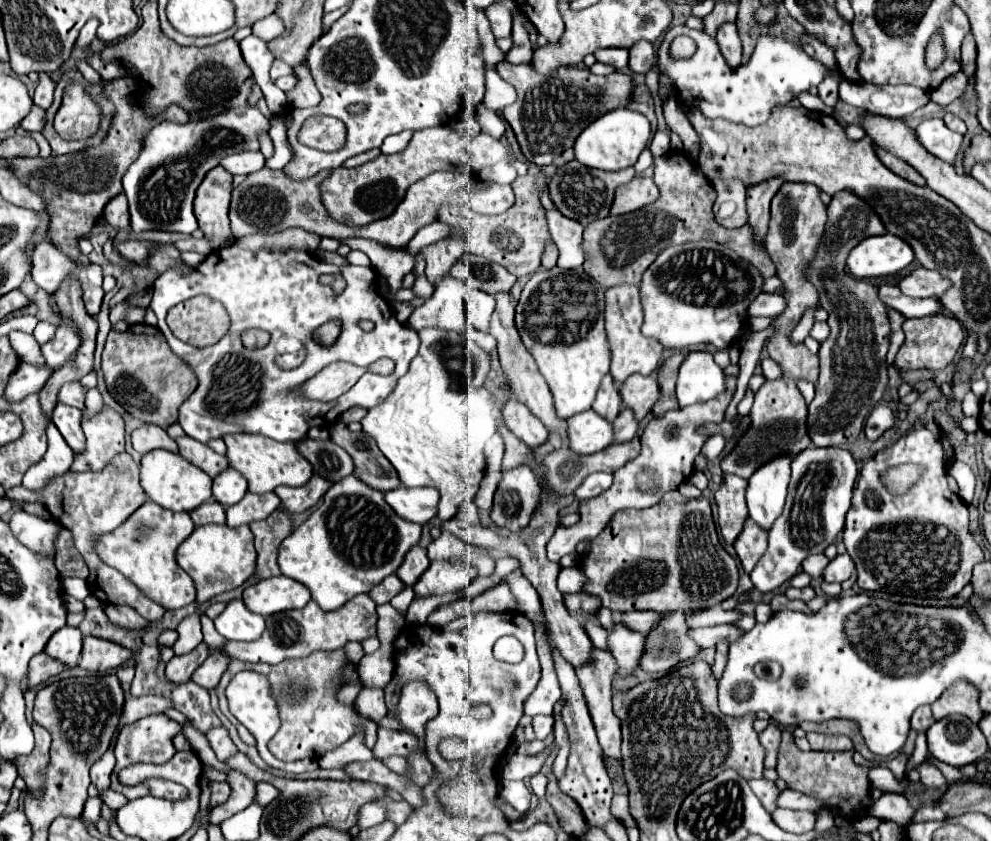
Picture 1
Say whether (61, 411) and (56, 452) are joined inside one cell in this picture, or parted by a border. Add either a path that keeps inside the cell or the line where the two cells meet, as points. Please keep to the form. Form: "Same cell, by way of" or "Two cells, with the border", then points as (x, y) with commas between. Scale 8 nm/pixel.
Two cells, with the border (50, 422), (55, 424), (67, 445), (76, 454)

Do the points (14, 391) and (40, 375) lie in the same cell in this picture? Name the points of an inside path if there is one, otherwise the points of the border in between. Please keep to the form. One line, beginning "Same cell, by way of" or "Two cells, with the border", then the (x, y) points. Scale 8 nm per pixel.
Same cell, by way of (27, 384)

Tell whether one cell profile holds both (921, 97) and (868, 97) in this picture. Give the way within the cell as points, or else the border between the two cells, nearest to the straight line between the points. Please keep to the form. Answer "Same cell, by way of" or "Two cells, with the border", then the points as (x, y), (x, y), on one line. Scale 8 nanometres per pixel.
Same cell, by way of (890, 110), (867, 103)

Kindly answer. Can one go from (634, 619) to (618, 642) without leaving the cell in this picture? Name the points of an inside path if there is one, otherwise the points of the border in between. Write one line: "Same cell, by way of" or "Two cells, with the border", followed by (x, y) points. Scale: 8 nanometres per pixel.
Two cells, with the border (617, 621), (621, 622), (623, 625), (625, 625), (625, 627), (628, 627), (630, 630), (645, 632)

